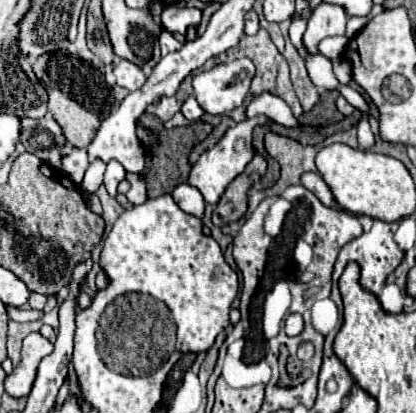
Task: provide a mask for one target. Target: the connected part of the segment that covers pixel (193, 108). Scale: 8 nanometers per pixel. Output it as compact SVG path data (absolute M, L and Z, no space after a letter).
M189 97L185 103L183 103L183 115L189 119L189 121L197 121L205 111L199 107L199 103L197 103L197 99L195 97Z

